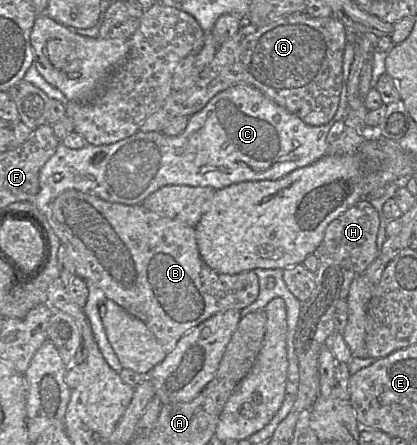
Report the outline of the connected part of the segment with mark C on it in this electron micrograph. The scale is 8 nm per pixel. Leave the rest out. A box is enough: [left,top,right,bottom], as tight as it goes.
[33,35,355,216]

